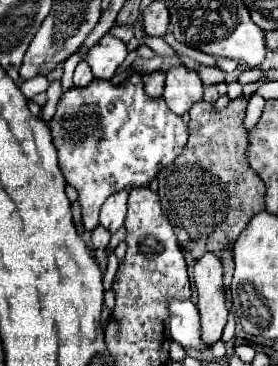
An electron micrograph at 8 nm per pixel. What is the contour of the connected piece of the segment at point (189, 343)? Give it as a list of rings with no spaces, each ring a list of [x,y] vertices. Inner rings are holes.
[[[170,301],[170,335],[184,349],[208,349],[200,337],[200,313],[192,301]]]

